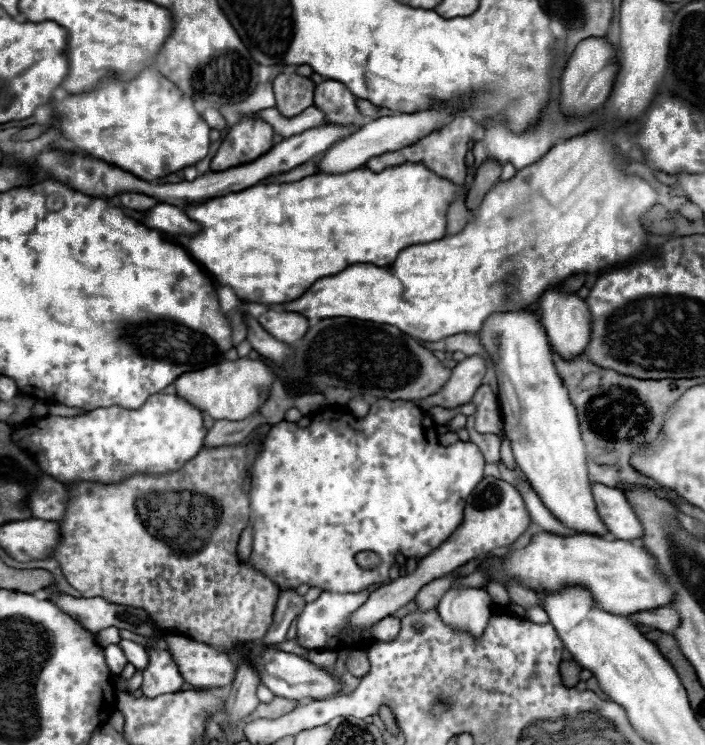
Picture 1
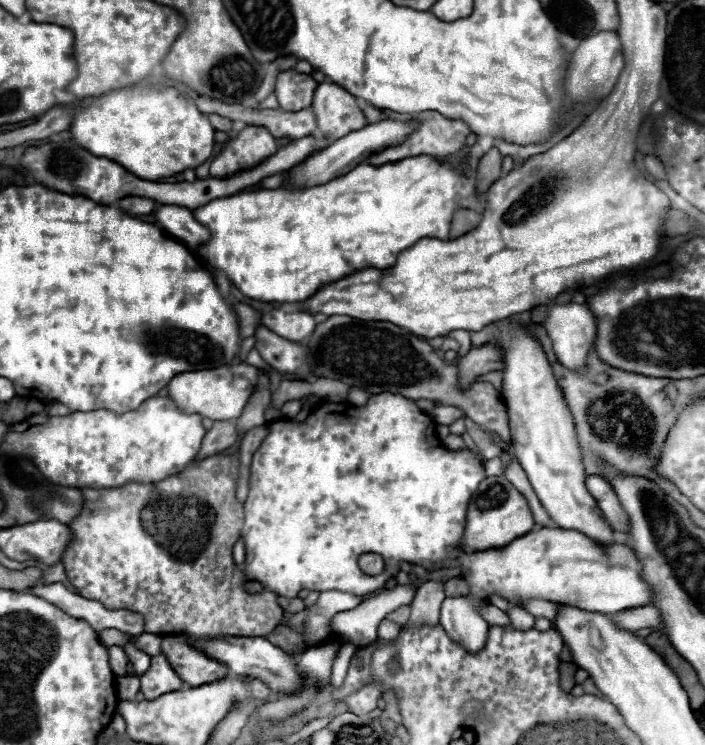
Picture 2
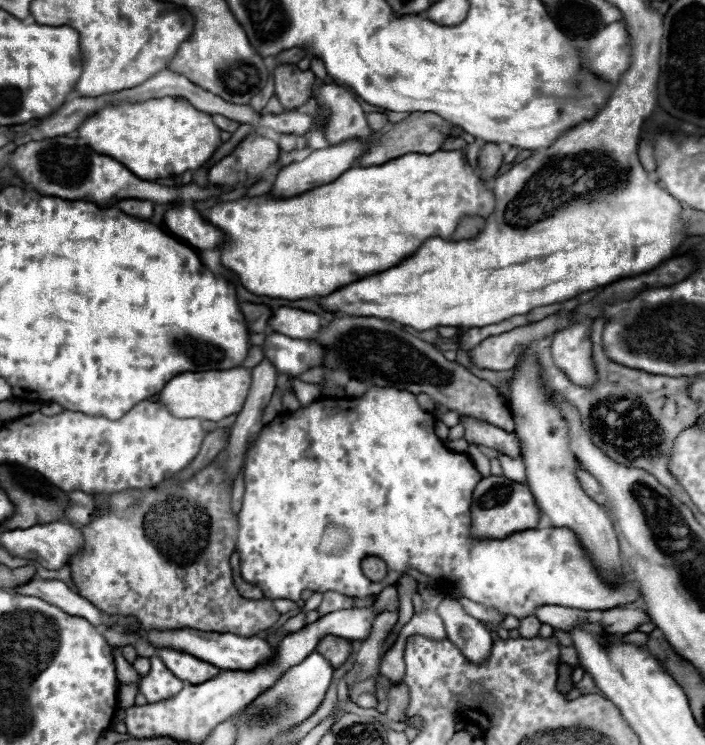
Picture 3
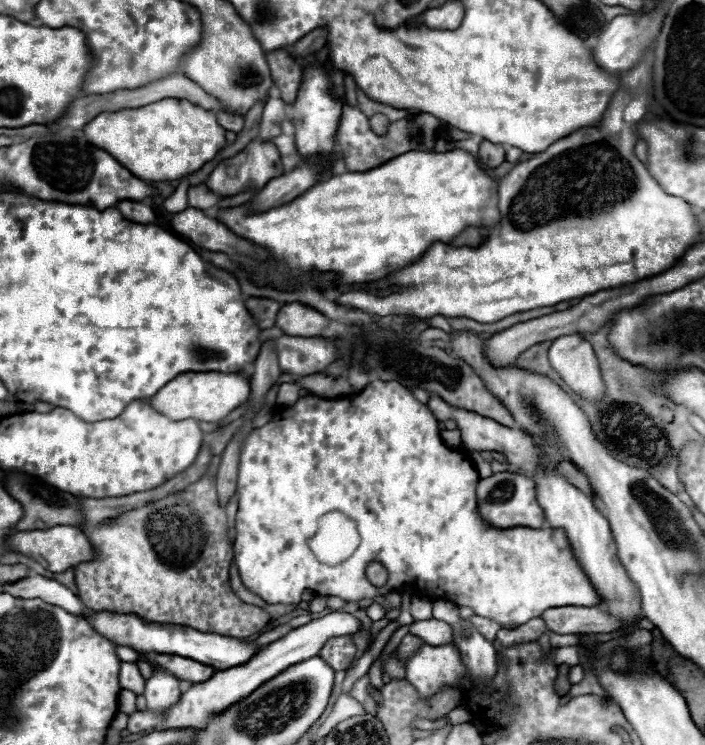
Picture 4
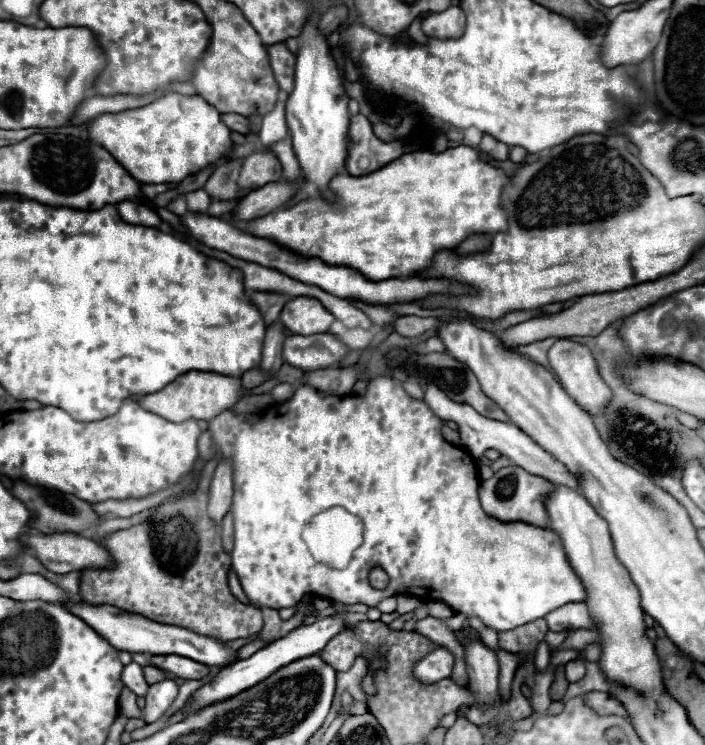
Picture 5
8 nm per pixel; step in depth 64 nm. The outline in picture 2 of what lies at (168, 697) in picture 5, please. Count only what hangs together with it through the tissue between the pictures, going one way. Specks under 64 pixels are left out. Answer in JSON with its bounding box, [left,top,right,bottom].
[140,654,184,700]

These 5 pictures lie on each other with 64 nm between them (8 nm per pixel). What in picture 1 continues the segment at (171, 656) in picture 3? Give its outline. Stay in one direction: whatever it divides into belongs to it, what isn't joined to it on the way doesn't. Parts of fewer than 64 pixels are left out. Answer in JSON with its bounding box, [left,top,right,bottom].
[164,636,236,688]

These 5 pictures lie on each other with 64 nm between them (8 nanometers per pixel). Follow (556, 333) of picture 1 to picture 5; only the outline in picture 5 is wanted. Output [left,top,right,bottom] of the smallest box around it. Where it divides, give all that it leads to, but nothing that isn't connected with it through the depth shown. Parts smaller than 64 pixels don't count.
[548,338,610,416]

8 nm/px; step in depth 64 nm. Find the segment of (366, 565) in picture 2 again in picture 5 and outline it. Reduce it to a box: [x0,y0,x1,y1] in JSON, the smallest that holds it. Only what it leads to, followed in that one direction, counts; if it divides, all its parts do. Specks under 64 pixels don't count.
[370,568,388,590]

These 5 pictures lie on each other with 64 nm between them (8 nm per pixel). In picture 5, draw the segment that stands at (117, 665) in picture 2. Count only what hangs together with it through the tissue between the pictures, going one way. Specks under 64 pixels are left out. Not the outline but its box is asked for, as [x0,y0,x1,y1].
[122,662,148,696]

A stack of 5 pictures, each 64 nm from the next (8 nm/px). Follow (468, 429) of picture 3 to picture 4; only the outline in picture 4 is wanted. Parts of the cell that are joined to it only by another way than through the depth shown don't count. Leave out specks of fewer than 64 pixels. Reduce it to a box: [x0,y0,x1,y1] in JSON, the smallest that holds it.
[428,394,540,472]

